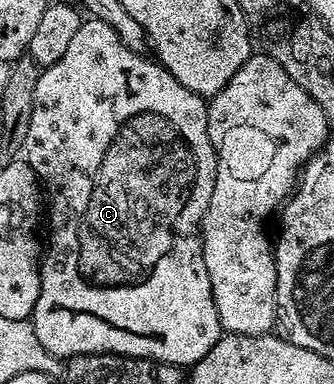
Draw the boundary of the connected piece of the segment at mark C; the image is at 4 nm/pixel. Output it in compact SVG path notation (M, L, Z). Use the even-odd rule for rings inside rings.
M90 17L88 20L82 21L79 32L75 32L75 36L71 40L71 44L67 47L67 52L63 52L60 60L55 60L55 64L44 67L38 76L38 83L35 87L34 108L31 113L31 124L28 125L26 140L23 145L23 158L28 162L31 169L37 173L38 183L43 187L44 193L47 195L47 218L49 214L49 246L44 247L43 257L41 259L41 283L39 284L39 300L33 309L32 323L35 336L39 336L39 344L43 344L43 348L47 348L47 352L51 352L56 358L68 360L79 356L80 354L122 354L123 356L131 356L132 358L150 358L156 362L166 362L172 366L180 366L182 368L192 368L196 362L203 360L203 356L207 356L207 352L211 352L211 348L215 348L215 344L223 336L221 321L219 320L219 312L215 308L215 300L211 292L211 276L207 276L207 264L203 260L203 252L201 251L201 221L205 219L207 212L207 204L211 200L211 192L215 184L215 176L217 175L217 157L213 151L213 145L209 139L207 132L207 116L209 108L206 99L200 94L191 92L187 88L183 88L183 84L179 84L179 80L175 80L175 76L171 76L171 72L165 69L160 62L152 57L144 58L144 53L127 48L127 44L123 44L123 40L119 40L119 36L115 36L115 28L108 26L103 20Z

